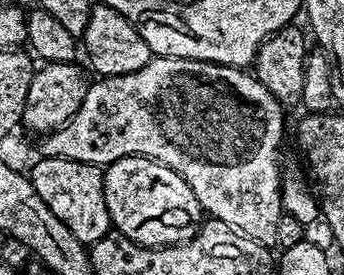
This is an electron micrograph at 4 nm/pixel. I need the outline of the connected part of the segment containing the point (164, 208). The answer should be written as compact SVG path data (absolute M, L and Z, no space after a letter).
M125 156L105 165L104 192L111 225L132 242L149 248L183 244L198 232L204 220L192 186L176 170L146 156Z

